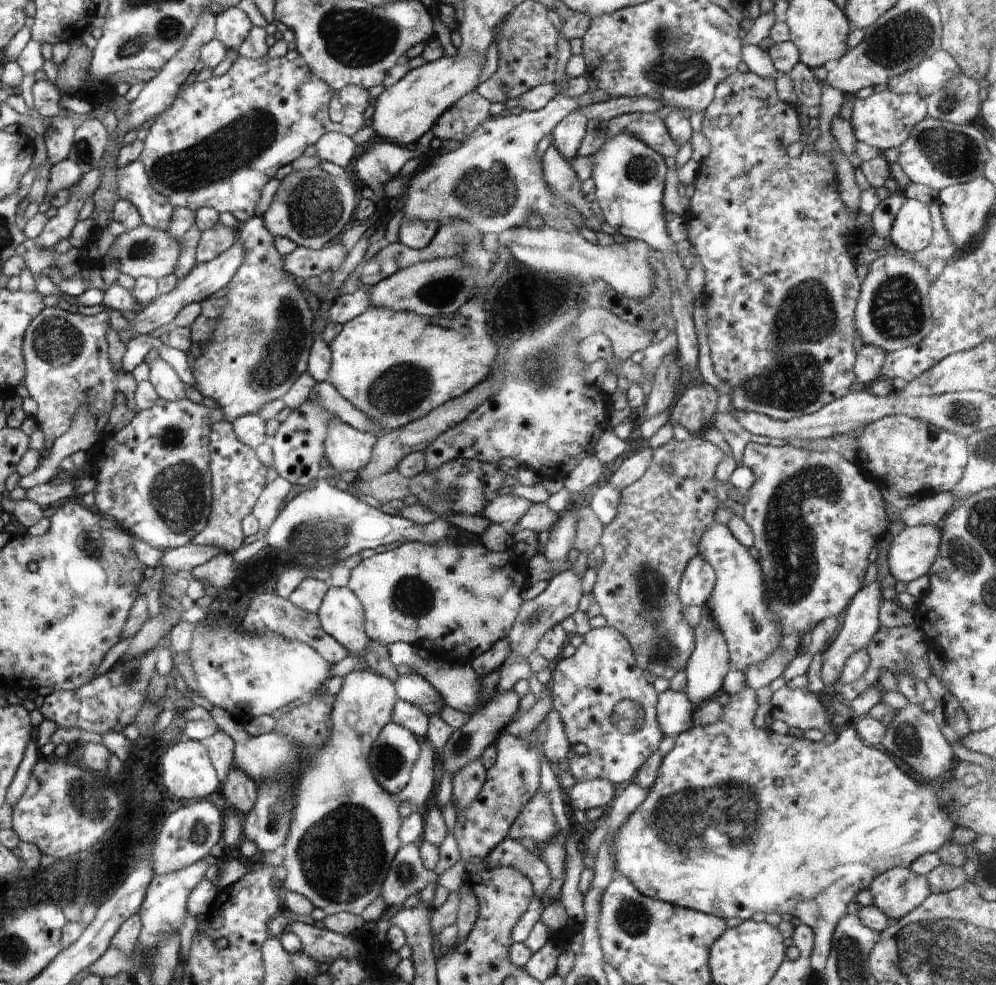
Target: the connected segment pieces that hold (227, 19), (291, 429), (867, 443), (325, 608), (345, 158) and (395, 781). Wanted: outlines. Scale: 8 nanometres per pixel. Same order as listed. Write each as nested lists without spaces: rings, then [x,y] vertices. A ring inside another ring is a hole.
[[[238,7],[227,8],[215,18],[215,39],[231,50],[237,50],[248,37],[253,25]]]
[[[307,399],[288,414],[288,418],[279,424],[276,434],[268,442],[272,448],[276,472],[281,478],[288,480],[290,485],[308,487],[318,481],[320,462],[325,456],[324,438],[330,418],[330,412],[320,408],[314,400]]]
[[[890,414],[860,430],[854,465],[878,488],[896,490],[902,496],[924,499],[938,493],[953,493],[968,461],[967,439],[934,424],[906,414]]]
[[[331,587],[322,600],[317,618],[324,632],[342,644],[349,655],[362,657],[364,648],[370,644],[371,639],[365,634],[364,610],[352,590],[347,587]]]
[[[326,132],[316,142],[316,154],[320,159],[327,160],[343,169],[357,156],[357,148],[350,137],[342,132]]]
[[[389,723],[380,730],[370,748],[370,772],[376,784],[397,795],[410,780],[410,770],[420,756],[419,739],[402,726]]]

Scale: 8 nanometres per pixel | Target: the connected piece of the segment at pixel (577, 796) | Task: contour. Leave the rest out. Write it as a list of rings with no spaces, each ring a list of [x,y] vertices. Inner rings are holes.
[[[592,778],[592,780],[578,780],[565,800],[569,810],[578,809],[586,812],[589,809],[610,806],[614,795],[615,785],[610,780]]]

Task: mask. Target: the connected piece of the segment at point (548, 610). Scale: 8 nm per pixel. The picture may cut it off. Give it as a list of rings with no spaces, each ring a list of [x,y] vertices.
[[[572,570],[560,572],[558,576],[554,576],[548,581],[548,587],[539,596],[536,596],[536,598],[532,600],[522,602],[518,617],[507,637],[508,640],[510,640],[512,652],[516,652],[518,656],[527,659],[528,656],[536,650],[540,638],[542,638],[552,626],[561,624],[566,618],[572,617],[578,610],[578,604],[580,604],[580,600],[583,596],[581,580],[580,576]]]

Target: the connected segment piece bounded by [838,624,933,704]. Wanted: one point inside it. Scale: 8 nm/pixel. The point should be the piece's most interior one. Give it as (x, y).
(901, 650)

